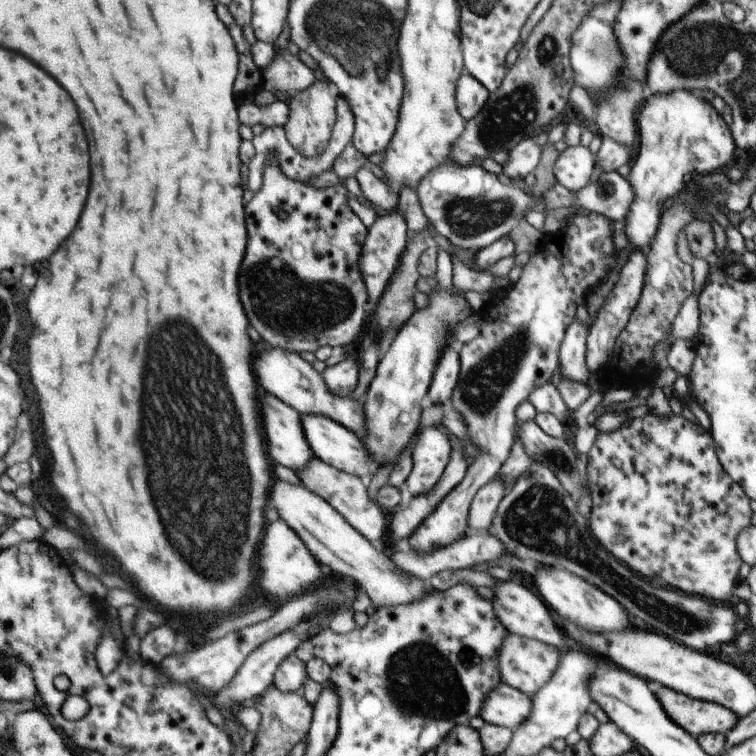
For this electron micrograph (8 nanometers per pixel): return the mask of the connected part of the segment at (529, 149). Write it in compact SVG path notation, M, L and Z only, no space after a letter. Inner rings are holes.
M525 138L519 141L512 149L506 151L507 159L496 168L501 171L503 179L525 178L534 172L540 157L541 147L535 143L534 138Z

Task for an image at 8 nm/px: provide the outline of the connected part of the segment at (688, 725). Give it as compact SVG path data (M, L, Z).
M657 682L652 689L666 715L694 738L706 733L724 735L737 723L736 714L723 705L685 696Z

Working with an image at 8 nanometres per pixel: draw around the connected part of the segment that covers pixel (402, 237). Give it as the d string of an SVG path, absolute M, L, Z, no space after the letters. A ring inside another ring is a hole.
M397 209L392 210L388 216L377 216L373 225L370 226L370 231L367 232L365 248L363 248L359 258L359 268L366 283L367 296L375 305L381 296L381 292L383 292L383 288L385 288L385 284L389 282L397 268L408 239L406 232L404 216Z

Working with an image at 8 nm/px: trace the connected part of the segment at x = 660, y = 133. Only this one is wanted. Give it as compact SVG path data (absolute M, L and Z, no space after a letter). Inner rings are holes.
M687 89L649 94L643 100L637 114L639 150L626 180L634 192L634 199L620 222L632 250L645 252L649 249L660 224L662 204L667 199L689 187L687 182L693 182L700 177L699 174L723 171L733 162L736 147L733 134L723 117L708 102Z

